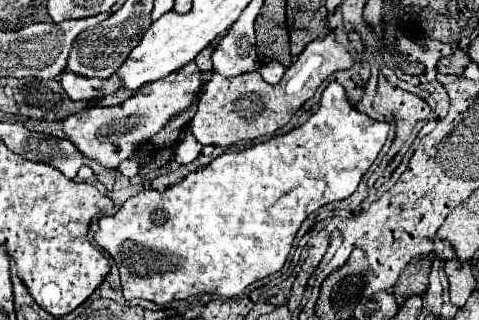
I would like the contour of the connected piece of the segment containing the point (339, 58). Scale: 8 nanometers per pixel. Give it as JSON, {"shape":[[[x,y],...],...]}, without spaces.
{"shape":[[[330,32],[328,36],[310,42],[302,50],[298,60],[290,68],[286,68],[284,78],[274,86],[264,82],[264,78],[258,72],[240,74],[234,78],[224,78],[220,74],[214,74],[200,96],[200,106],[190,122],[190,130],[202,146],[212,144],[222,148],[230,148],[240,140],[254,140],[266,134],[274,134],[276,130],[280,130],[284,124],[290,122],[296,110],[314,96],[316,88],[330,74],[338,70],[346,70],[352,64],[354,60],[350,52],[342,44],[338,44],[334,34]]]}

